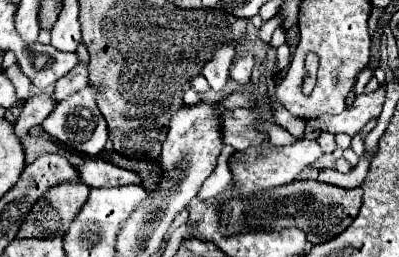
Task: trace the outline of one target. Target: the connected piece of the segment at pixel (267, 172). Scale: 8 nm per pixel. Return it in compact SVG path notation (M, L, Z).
M299 140L299 142L289 144L289 146L261 144L261 146L247 148L243 152L241 160L229 162L229 170L233 174L233 186L239 188L239 198L249 198L249 196L253 196L257 192L263 192L263 190L293 182L297 178L297 174L305 166L315 164L321 156L323 156L323 150L317 144L317 140Z

